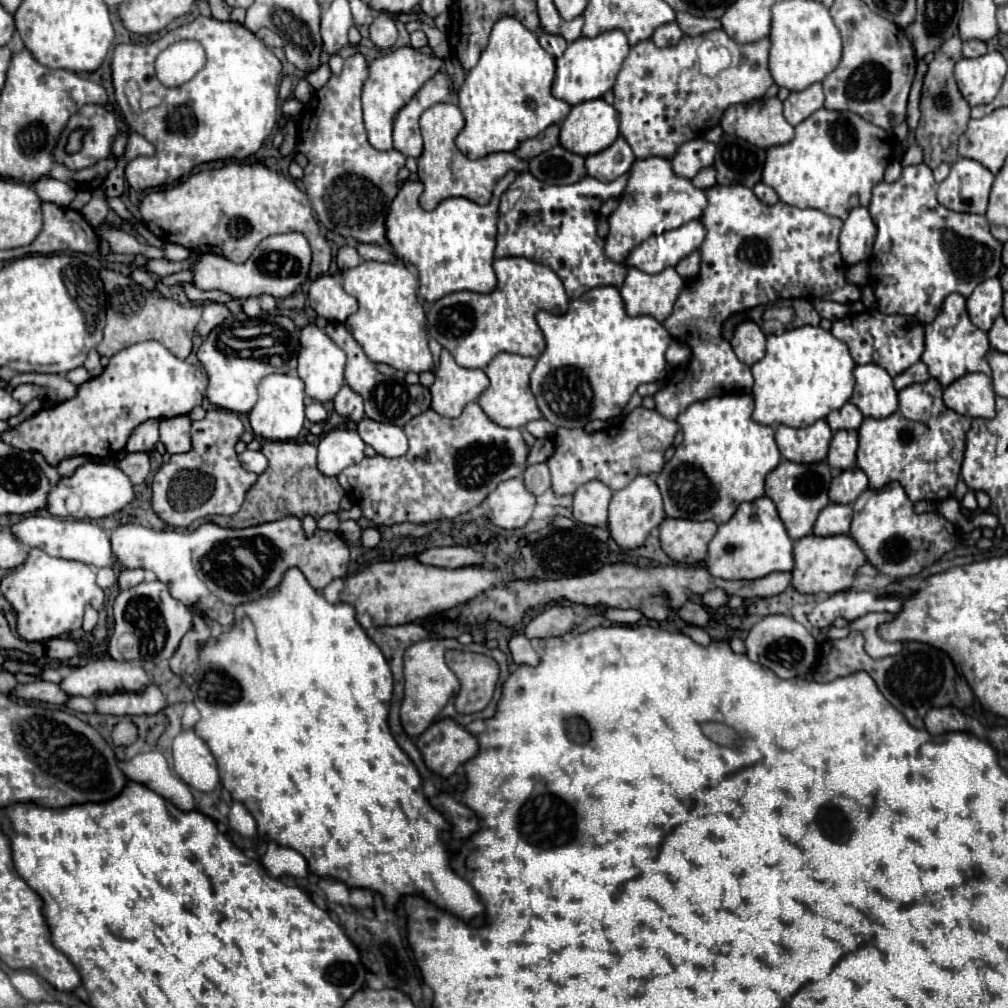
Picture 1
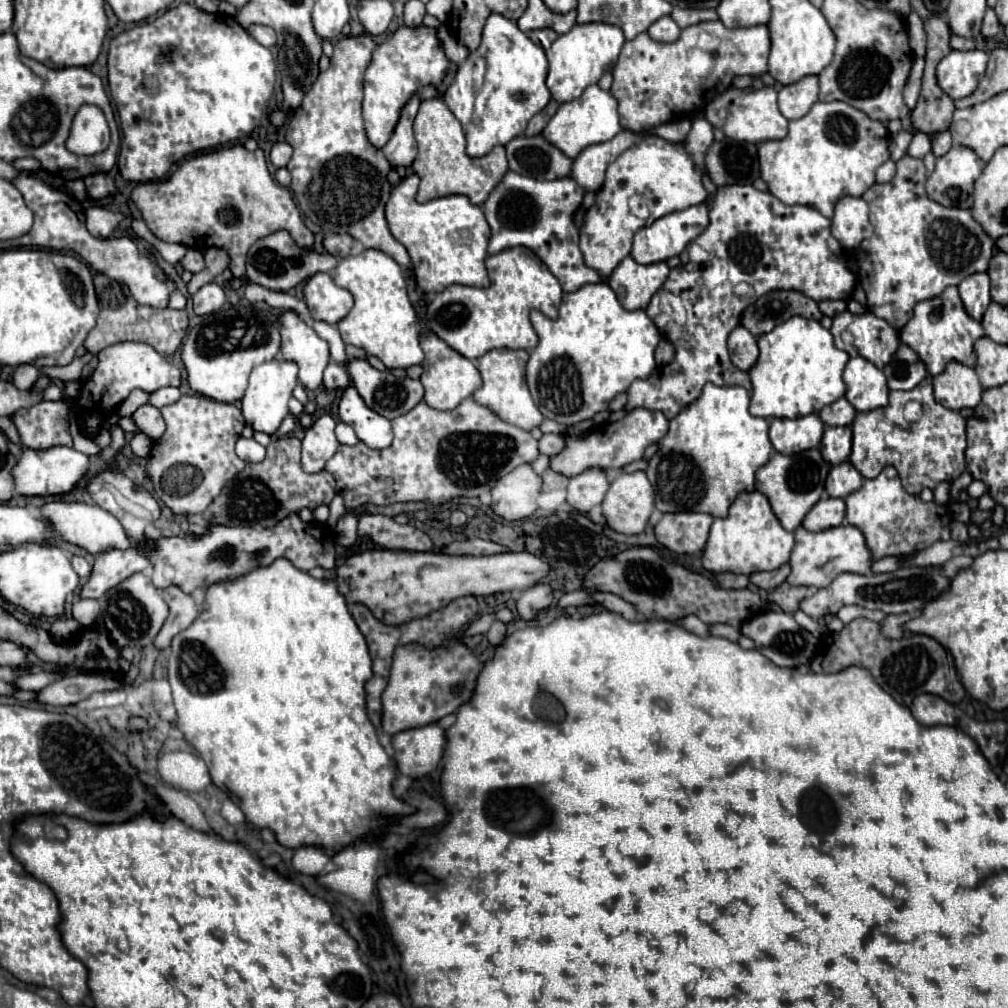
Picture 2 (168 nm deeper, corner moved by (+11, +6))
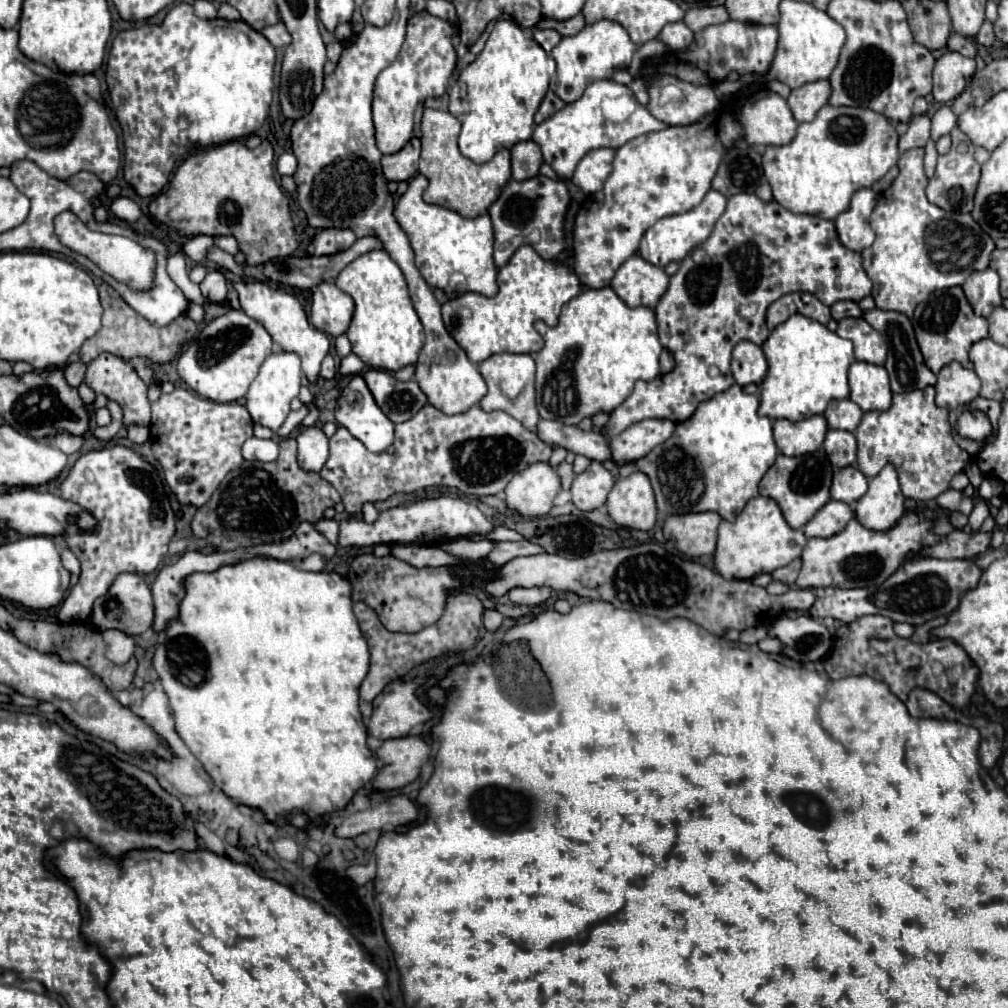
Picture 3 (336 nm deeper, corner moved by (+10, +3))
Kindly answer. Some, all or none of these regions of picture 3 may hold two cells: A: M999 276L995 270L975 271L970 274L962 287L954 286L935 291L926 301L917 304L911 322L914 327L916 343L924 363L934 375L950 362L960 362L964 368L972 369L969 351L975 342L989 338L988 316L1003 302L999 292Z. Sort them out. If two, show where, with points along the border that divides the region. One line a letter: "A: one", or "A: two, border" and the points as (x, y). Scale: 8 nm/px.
A: two, border (962, 287), (961, 290), (972, 310), (977, 315), (986, 319)

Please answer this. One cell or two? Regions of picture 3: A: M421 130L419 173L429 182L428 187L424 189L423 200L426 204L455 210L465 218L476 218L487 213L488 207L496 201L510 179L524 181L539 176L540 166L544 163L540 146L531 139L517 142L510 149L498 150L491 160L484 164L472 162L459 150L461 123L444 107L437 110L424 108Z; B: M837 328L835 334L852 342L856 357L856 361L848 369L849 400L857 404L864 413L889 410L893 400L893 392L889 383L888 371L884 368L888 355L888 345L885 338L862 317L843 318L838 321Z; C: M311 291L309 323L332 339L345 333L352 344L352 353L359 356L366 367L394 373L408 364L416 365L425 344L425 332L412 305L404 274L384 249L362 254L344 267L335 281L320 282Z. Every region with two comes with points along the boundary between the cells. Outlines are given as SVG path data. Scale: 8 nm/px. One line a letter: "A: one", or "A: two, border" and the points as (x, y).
A: two, border (509, 149), (510, 164), (511, 178)
B: two, border (856, 361), (868, 361), (875, 365), (883, 365)
C: two, border (335, 281), (351, 297), (354, 305), (351, 320), (345, 329), (345, 333)

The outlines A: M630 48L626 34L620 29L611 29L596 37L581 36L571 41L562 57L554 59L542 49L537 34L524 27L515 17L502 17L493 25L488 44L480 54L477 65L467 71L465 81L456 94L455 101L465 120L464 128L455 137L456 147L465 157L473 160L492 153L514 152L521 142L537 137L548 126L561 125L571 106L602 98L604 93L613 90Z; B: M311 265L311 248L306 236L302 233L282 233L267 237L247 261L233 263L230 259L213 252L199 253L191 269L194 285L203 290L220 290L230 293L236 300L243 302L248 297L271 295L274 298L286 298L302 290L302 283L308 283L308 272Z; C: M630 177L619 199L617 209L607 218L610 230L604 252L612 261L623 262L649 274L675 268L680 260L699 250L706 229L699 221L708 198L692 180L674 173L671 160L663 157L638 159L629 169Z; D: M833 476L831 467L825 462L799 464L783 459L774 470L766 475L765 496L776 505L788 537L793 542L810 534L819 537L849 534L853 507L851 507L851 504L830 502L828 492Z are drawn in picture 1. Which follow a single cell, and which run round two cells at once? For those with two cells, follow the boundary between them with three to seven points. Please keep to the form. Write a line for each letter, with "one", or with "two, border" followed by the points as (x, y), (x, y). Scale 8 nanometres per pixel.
A: two, border (556, 59), (554, 61), (555, 74), (550, 85), (550, 92), (571, 105)
B: one
C: two, border (698, 220), (690, 220), (676, 228), (651, 234), (634, 246), (623, 262)
D: two, border (830, 503), (819, 512), (813, 522), (813, 533)

